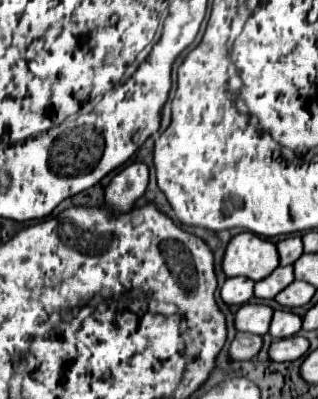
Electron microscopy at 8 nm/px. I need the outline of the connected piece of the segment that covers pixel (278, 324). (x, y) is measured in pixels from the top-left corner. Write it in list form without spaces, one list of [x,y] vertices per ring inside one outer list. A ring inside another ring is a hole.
[[[280,309],[274,313],[272,325],[270,325],[270,335],[274,339],[284,339],[284,337],[292,337],[302,329],[302,317],[288,311],[288,309]]]

